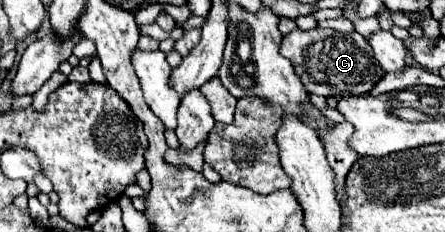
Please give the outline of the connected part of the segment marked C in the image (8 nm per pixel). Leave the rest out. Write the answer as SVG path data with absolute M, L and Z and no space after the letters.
M315 27L311 31L295 29L283 35L281 55L291 61L297 77L305 85L307 93L323 97L347 97L347 95L367 95L377 81L385 75L377 59L373 59L373 49L367 39L357 33L337 33L333 29Z

